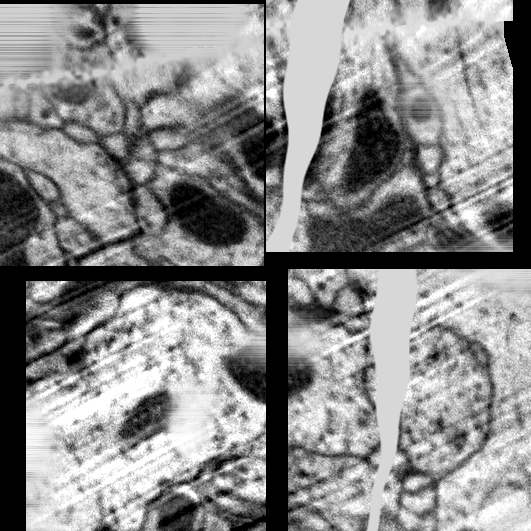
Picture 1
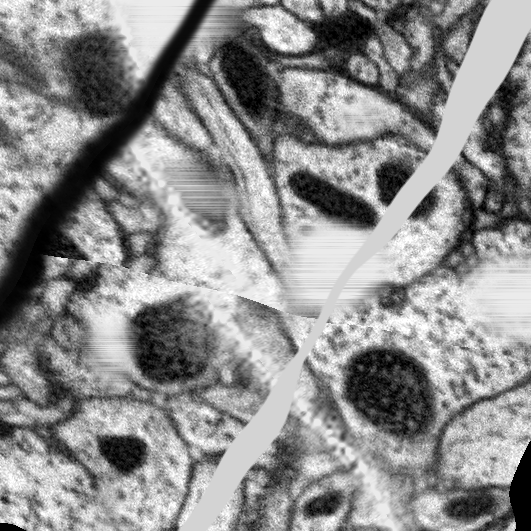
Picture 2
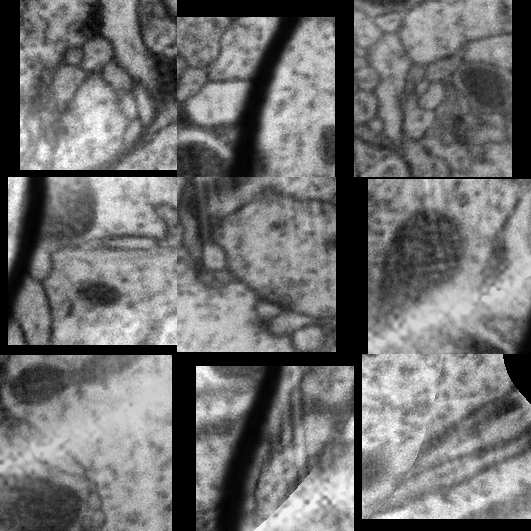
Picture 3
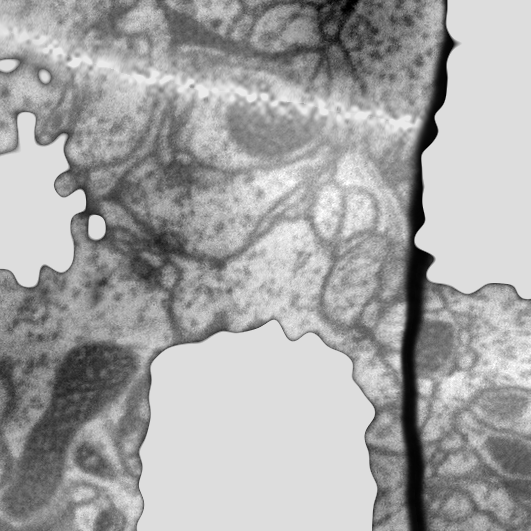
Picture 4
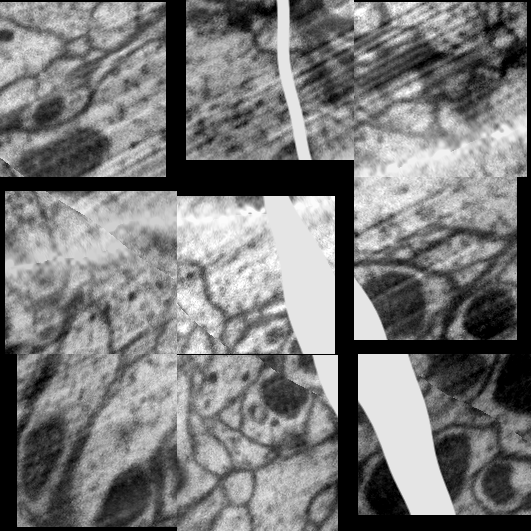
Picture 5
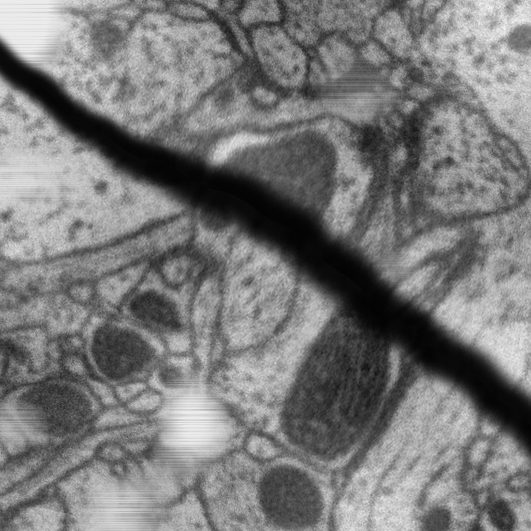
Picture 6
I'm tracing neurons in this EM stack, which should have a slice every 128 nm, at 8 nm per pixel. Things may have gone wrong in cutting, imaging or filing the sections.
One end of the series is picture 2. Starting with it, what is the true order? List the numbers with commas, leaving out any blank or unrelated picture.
2, 3, 4, 6, 1, 5

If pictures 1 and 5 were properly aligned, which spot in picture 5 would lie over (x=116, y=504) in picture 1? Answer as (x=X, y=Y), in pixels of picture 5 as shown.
(x=267, y=270)

